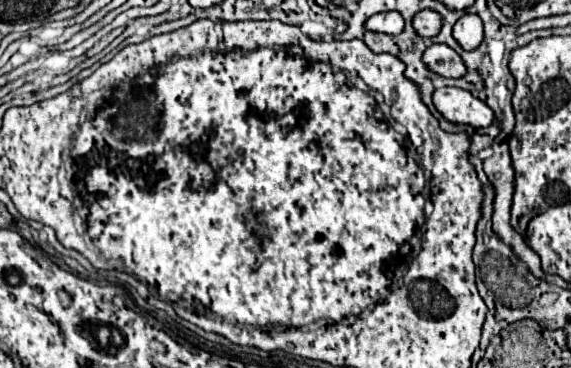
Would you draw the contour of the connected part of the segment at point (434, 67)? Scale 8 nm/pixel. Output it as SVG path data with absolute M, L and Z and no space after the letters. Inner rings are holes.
M430 45L424 51L422 61L430 71L434 71L442 77L458 79L466 73L466 67L464 67L460 55L454 49L450 49L448 45Z

